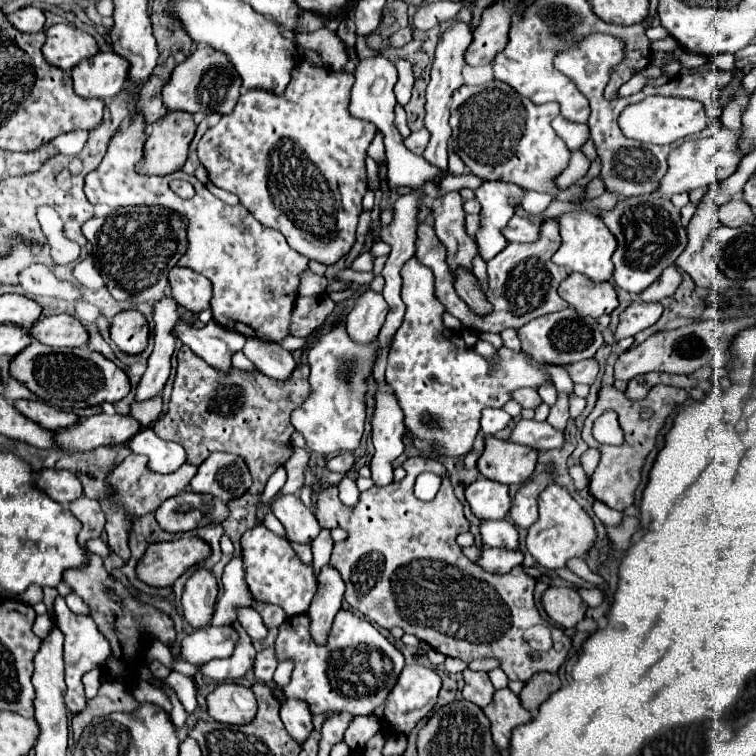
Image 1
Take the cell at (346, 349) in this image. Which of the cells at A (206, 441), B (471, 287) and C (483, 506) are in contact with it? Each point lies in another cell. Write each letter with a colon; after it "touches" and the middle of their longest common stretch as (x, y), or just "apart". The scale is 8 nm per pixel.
A: touches (305, 398)
B: apart
C: apart

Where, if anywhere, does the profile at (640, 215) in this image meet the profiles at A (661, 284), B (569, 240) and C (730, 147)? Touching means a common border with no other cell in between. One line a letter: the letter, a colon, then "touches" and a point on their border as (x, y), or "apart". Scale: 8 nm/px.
A: touches (655, 280)
B: touches (616, 244)
C: touches (661, 196)

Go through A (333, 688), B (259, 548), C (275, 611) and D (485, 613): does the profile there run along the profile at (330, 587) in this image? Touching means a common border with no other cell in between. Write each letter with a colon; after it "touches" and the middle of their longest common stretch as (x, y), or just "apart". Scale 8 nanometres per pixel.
A: touches (327, 632)
B: touches (315, 593)
C: apart
D: touches (340, 576)

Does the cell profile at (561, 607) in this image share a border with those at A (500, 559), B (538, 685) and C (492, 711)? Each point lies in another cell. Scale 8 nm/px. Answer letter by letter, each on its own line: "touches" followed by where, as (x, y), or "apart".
A: apart
B: apart
C: apart

